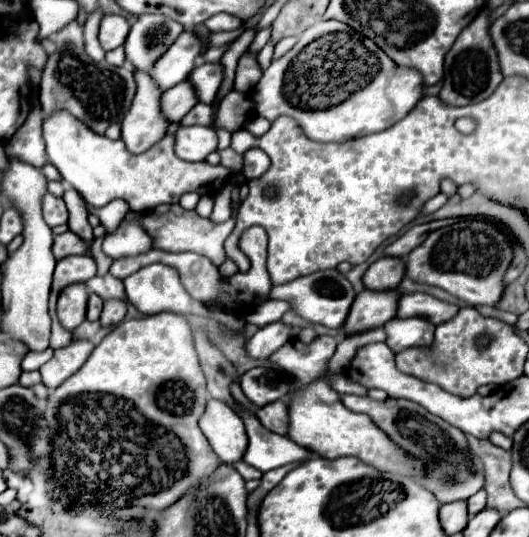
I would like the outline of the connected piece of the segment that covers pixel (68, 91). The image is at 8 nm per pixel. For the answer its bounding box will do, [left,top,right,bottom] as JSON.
[40,19,136,135]

